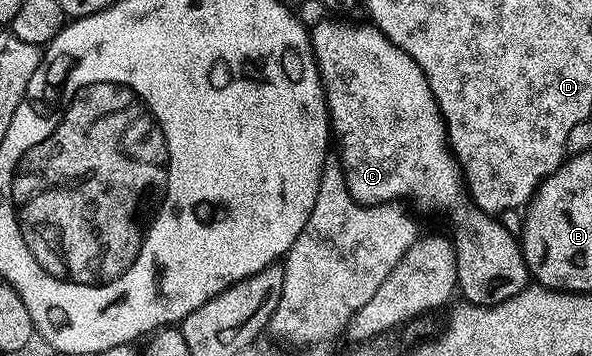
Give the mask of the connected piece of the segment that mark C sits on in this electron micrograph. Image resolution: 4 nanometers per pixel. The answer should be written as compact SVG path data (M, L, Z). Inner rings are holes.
M326 19L309 29L311 50L319 68L327 115L333 141L339 144L337 156L343 166L347 190L360 205L389 205L412 201L423 213L440 213L451 220L457 242L458 292L462 300L473 305L496 305L517 295L529 284L529 274L520 238L502 226L498 216L478 209L471 199L465 170L451 152L447 125L437 99L429 87L429 79L421 67L401 47L392 43L374 24L346 25L343 19Z

